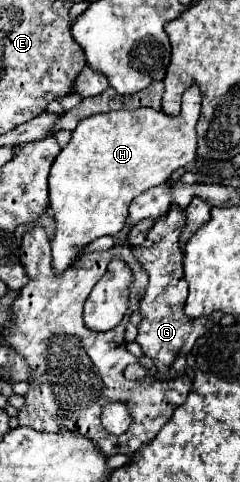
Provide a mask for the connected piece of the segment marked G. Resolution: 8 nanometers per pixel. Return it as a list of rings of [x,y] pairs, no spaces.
[[[177,206],[169,210],[163,218],[155,220],[155,226],[147,232],[147,238],[139,246],[131,246],[135,258],[149,274],[147,290],[139,300],[141,324],[137,326],[135,342],[141,346],[143,354],[155,360],[157,378],[173,380],[185,372],[185,358],[191,352],[197,338],[201,338],[213,324],[221,320],[221,312],[213,312],[211,316],[191,320],[183,314],[183,306],[187,300],[187,282],[183,280],[183,254],[179,250],[179,234],[185,226],[185,212]]]

